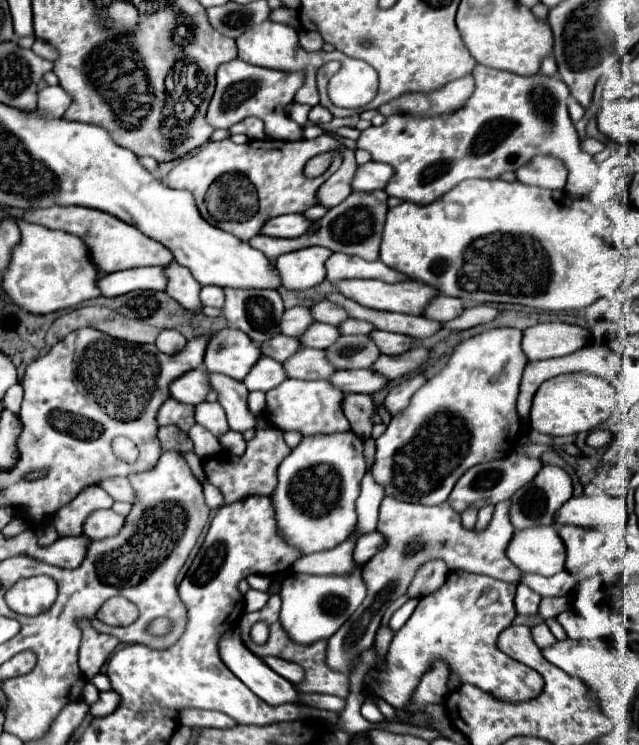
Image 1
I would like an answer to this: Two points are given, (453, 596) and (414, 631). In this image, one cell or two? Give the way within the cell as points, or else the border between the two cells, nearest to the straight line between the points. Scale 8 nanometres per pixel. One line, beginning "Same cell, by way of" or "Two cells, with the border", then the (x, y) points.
Same cell, by way of (437, 611)

